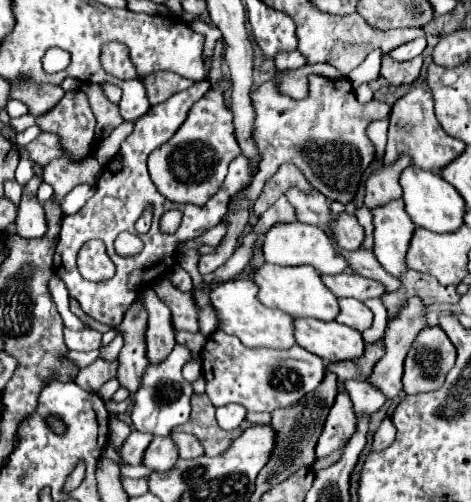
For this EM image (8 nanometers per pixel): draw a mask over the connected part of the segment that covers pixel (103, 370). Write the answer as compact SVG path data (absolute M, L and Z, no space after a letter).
M96 359L92 365L88 365L88 367L84 367L84 369L78 371L78 375L76 375L74 381L82 389L96 393L108 379L116 377L116 367L118 367L118 363L106 363L102 359Z

